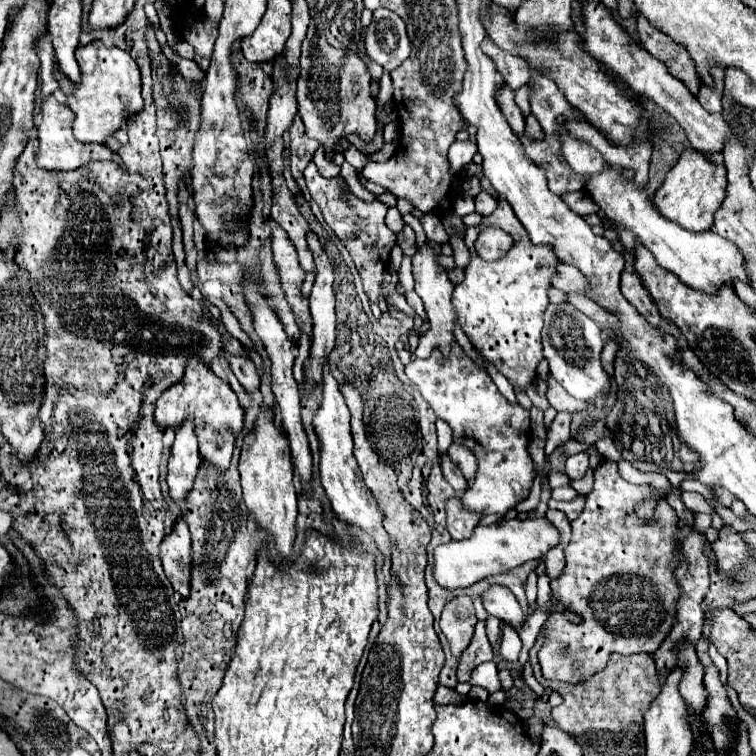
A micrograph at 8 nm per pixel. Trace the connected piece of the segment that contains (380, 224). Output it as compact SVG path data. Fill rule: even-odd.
M310 163L304 169L304 177L306 177L306 185L308 185L308 191L310 191L312 199L322 209L324 221L330 225L330 229L336 233L336 237L350 251L352 261L354 261L354 265L356 265L356 269L358 269L358 273L362 277L364 293L368 295L368 299L372 303L376 303L384 311L386 309L386 301L384 301L384 295L380 291L380 283L382 283L382 275L386 271L386 263L390 259L390 251L392 251L392 247L396 243L396 235L384 223L388 207L378 203L378 201L372 201L372 203L360 201L350 191L342 189L342 181L344 181L342 177L326 179L326 177L322 177L318 173L314 163Z

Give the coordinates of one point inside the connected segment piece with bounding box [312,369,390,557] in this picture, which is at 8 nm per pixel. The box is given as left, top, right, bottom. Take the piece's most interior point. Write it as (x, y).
(351, 501)

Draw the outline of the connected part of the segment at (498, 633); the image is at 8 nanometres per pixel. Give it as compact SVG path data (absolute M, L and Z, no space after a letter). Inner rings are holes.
M489 615L486 620L486 632L490 643L498 646L502 636L502 622L498 618Z

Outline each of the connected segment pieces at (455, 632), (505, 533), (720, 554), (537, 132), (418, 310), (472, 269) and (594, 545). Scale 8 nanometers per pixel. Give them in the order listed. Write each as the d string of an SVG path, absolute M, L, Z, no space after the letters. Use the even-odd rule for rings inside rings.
M458 595L458 597L452 597L444 605L444 611L440 617L440 629L446 635L454 657L460 659L460 655L464 653L464 649L470 643L470 637L474 633L476 621L478 619L474 615L472 597Z
M514 517L514 519L504 519L500 525L478 525L470 539L450 541L436 547L434 579L438 581L440 587L448 591L470 587L484 577L506 573L532 559L542 559L558 543L560 543L560 533L546 517L528 517L528 519Z
M724 525L720 531L720 539L712 545L714 555L718 559L718 569L724 577L728 577L730 571L742 569L748 545L740 539L738 531L732 529L730 525Z
M530 115L530 117L526 119L526 135L528 135L530 139L536 139L536 141L542 141L542 139L544 139L544 131L542 131L542 127L538 125L538 121L536 121L534 115Z
M409 291L406 293L406 299L408 299L408 304L415 313L422 319L425 320L425 310L421 298L415 291Z
M498 199L496 211L490 213L490 215L486 215L486 217L482 217L480 225L468 227L464 241L466 241L466 245L470 249L472 261L466 267L464 281L460 285L456 285L454 295L452 295L452 305L454 305L454 311L456 311L458 323L460 323L462 331L468 335L470 343L490 363L494 363L496 369L512 385L518 385L520 389L526 389L526 385L530 385L534 381L536 367L538 367L538 363L542 359L542 343L540 343L540 331L542 331L542 321L544 321L542 317L544 317L544 311L548 307L548 289L552 287L550 285L550 279L556 273L558 259L554 257L554 251L550 249L550 245L534 245L534 243L526 241L526 231L522 229L522 225L518 225L518 219L514 217L514 213L512 213L512 209L510 209L510 205L508 205L506 199ZM486 227L502 229L502 231L506 231L514 239L514 245L510 247L510 251L502 259L498 259L498 261L484 261L474 251L474 241L478 239L480 231L486 229Z
M604 459L602 465L594 471L594 485L592 491L586 495L584 511L578 519L570 521L572 539L564 547L566 569L564 573L550 581L554 595L572 611L582 615L580 625L572 625L564 615L550 615L542 625L544 631L544 645L538 651L542 675L546 679L558 679L576 685L602 671L608 657L612 653L620 655L634 655L634 653L654 653L660 643L668 637L670 629L674 627L674 609L678 601L678 583L674 581L672 569L674 561L678 561L674 545L674 531L678 523L678 515L666 503L666 499L658 501L656 507L656 521L642 523L634 517L634 503L642 501L646 493L650 493L650 485L632 485L624 481L618 473L616 463Z

